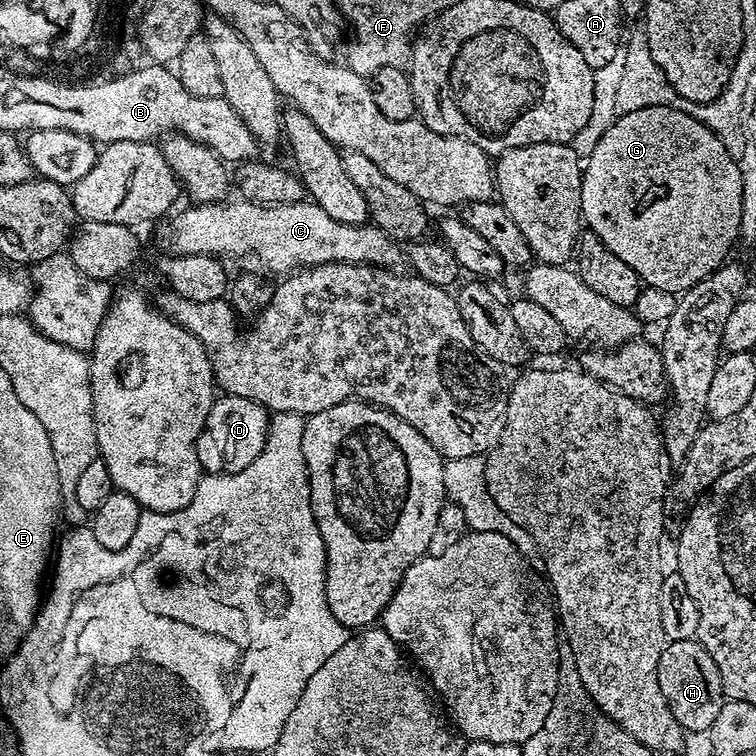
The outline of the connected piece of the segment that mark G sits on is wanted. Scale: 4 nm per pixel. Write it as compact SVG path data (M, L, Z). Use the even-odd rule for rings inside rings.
M667 104L651 105L649 108L636 110L634 113L617 115L616 120L599 139L598 144L594 147L594 152L583 165L580 215L587 231L598 237L606 246L606 250L610 250L610 254L618 254L618 258L622 258L622 262L626 262L626 266L630 266L640 275L641 281L647 287L683 294L698 282L702 282L712 275L721 264L725 263L729 259L728 251L731 250L732 243L736 239L738 241L741 239L744 186L737 157L728 153L727 146L719 140L721 137L693 113L691 116L690 113L679 112L674 107Z

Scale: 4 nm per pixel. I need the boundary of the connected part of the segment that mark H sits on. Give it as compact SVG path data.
M697 639L665 643L664 653L658 662L658 686L662 686L662 694L666 694L670 714L678 718L685 733L709 731L718 721L718 714L726 701L718 662L710 658L708 651Z

